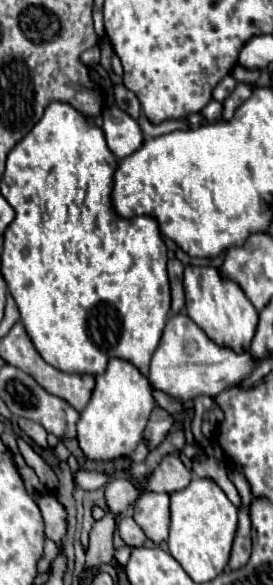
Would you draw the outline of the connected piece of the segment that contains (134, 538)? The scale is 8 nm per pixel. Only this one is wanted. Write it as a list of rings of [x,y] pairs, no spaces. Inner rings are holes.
[[[122,517],[122,519],[120,519],[118,533],[120,533],[120,537],[124,539],[124,543],[130,545],[130,547],[142,547],[144,541],[146,541],[144,531],[140,529],[140,525],[138,525],[132,517]]]

